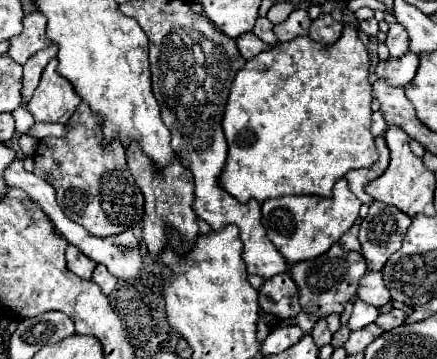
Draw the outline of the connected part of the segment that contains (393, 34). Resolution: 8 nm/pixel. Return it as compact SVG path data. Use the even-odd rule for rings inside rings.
M393 22L389 26L389 32L387 32L387 40L385 40L387 48L389 48L389 54L391 58L399 58L407 52L407 46L409 46L409 40L407 40L407 32L403 30L401 24Z

